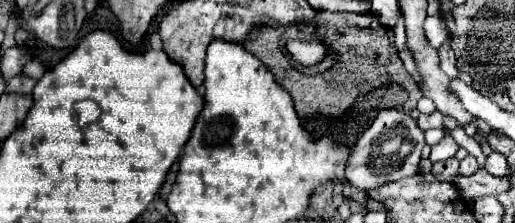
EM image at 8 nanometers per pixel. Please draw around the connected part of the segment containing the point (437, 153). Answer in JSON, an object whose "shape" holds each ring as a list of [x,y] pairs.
{"shape":[[[444,135],[444,139],[432,147],[432,153],[430,153],[430,161],[436,163],[436,161],[446,161],[450,157],[454,157],[454,153],[458,151],[458,145],[456,141],[450,137],[450,135]]]}

